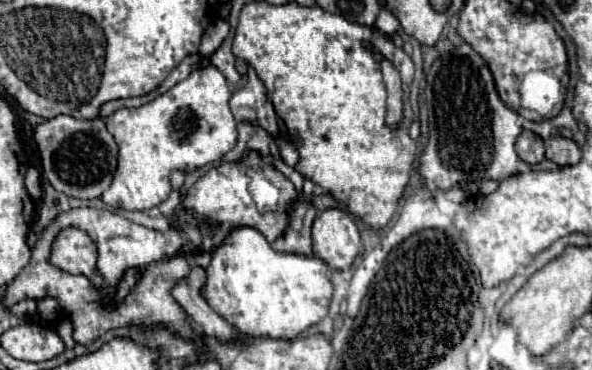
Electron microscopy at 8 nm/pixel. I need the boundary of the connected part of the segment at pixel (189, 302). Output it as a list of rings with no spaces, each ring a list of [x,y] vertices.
[[[194,266],[190,270],[190,280],[182,278],[174,288],[172,288],[172,298],[182,306],[182,310],[196,322],[196,326],[202,328],[202,332],[206,336],[212,336],[212,338],[218,338],[218,340],[230,340],[236,330],[224,320],[220,318],[208,304],[206,300],[202,298],[200,294],[200,288],[204,286],[206,282],[206,272],[204,268],[200,266]]]

